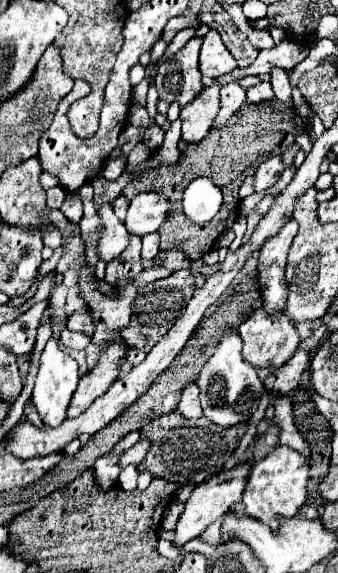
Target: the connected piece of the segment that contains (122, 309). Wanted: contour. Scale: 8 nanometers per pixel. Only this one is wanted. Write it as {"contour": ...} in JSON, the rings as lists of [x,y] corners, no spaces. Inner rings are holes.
{"contour":[[[82,266],[80,270],[80,296],[88,304],[96,320],[96,332],[92,336],[94,344],[106,344],[110,338],[118,338],[118,334],[128,326],[132,302],[136,298],[134,282],[124,282],[118,288],[116,296],[104,296],[96,290],[94,270]]]}

